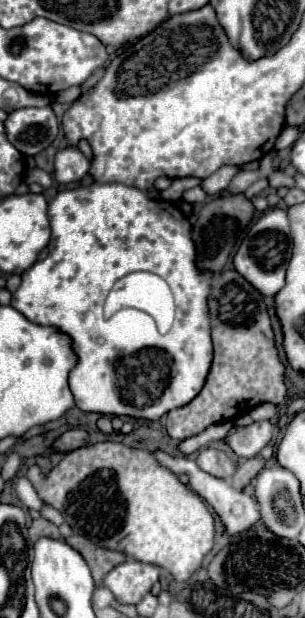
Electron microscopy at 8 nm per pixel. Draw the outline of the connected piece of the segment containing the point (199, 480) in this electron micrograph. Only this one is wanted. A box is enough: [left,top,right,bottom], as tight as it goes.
[152,451,260,535]

